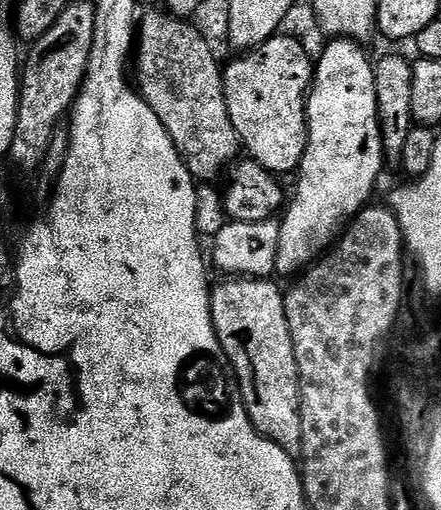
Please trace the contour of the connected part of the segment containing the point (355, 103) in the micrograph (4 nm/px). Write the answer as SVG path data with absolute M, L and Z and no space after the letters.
M331 38L314 63L314 81L306 96L306 128L308 141L302 165L296 172L298 184L294 200L289 200L280 219L280 245L276 249L275 272L280 276L297 276L307 270L341 236L350 220L371 202L370 194L382 175L384 152L380 137L380 121L376 109L374 63L366 56L361 42L349 38Z

